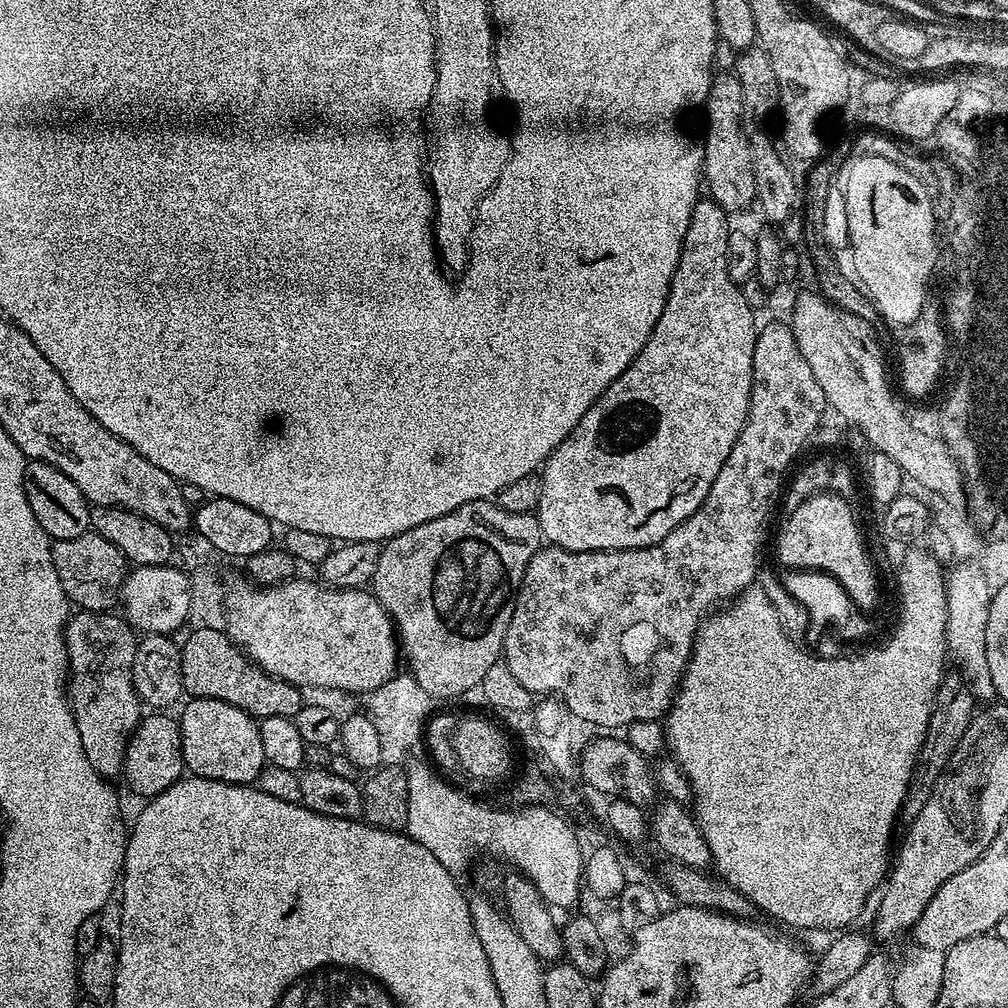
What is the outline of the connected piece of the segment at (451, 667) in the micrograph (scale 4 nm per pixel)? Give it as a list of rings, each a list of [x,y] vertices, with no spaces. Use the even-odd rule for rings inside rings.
[[[487,499],[466,502],[462,506],[458,506],[458,510],[450,510],[450,514],[442,514],[442,518],[422,522],[422,526],[414,526],[414,530],[406,530],[402,534],[398,534],[381,547],[377,570],[374,571],[370,583],[370,591],[391,616],[395,631],[398,633],[399,643],[402,645],[403,655],[405,657],[408,655],[407,671],[417,680],[418,685],[426,690],[427,694],[444,701],[450,699],[451,696],[460,696],[463,692],[470,691],[471,688],[476,690],[481,687],[483,678],[486,677],[486,670],[501,659],[506,630],[510,626],[510,618],[514,614],[516,595],[520,593],[526,566],[541,546],[540,524],[533,513],[510,514],[499,508],[491,499]]]

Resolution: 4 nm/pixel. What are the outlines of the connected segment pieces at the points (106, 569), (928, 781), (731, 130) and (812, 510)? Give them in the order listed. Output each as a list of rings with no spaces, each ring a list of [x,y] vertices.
[[[91,530],[78,538],[52,540],[52,557],[62,590],[77,609],[86,612],[108,612],[121,595],[121,588],[130,573],[130,565],[122,550]]]
[[[948,674],[941,679],[936,691],[936,701],[932,703],[930,722],[926,726],[926,738],[920,747],[920,756],[916,760],[916,768],[912,772],[912,781],[904,799],[902,812],[905,817],[911,818],[918,815],[926,806],[936,779],[948,767],[954,750],[958,750],[958,742],[962,742],[962,734],[966,734],[977,708],[977,697],[963,676]]]
[[[728,74],[728,76],[717,75],[715,79],[713,79],[712,85],[710,86],[710,94],[702,105],[702,112],[705,112],[705,114],[708,115],[708,133],[705,134],[704,140],[702,139],[702,147],[704,149],[704,174],[702,180],[706,185],[707,195],[713,200],[715,204],[722,206],[725,212],[729,214],[740,212],[743,210],[743,208],[748,208],[750,206],[753,207],[753,205],[757,203],[754,162],[751,160],[751,142],[748,140],[748,129],[745,127],[743,120],[741,83],[735,74]]]
[[[830,491],[820,492],[809,500],[802,502],[797,509],[787,513],[788,521],[784,524],[784,533],[776,540],[776,556],[784,563],[785,569],[805,568],[811,572],[825,572],[833,576],[850,594],[850,598],[862,610],[869,610],[880,600],[878,580],[873,578],[873,571],[870,566],[873,560],[867,557],[868,548],[866,547],[865,534],[858,534],[854,524],[858,520],[857,514],[852,513],[853,505],[840,496],[833,495]]]

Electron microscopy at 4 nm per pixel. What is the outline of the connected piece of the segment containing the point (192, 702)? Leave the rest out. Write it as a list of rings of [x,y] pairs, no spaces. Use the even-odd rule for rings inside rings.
[[[192,698],[187,702],[184,713],[178,716],[185,769],[207,780],[255,785],[266,763],[259,723],[249,712],[221,700]]]

